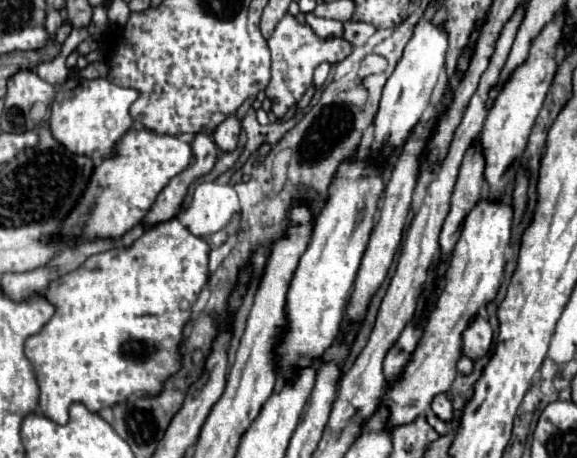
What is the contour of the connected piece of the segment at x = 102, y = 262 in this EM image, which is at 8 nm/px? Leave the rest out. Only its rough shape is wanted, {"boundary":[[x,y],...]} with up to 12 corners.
{"boundary":[[177,219],[41,295],[25,343],[65,425],[181,369],[209,245]]}

